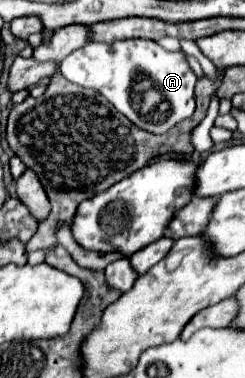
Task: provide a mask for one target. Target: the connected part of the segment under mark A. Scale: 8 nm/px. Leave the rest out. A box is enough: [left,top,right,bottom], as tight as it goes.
[60,39,197,133]

